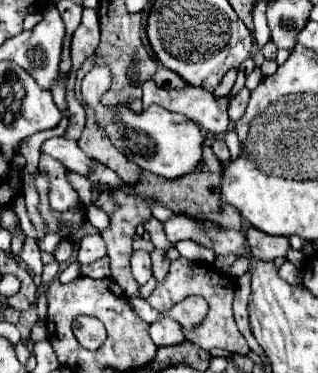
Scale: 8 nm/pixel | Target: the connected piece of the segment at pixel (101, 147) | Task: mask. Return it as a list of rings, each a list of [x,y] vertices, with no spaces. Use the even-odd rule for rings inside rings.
[[[86,114],[86,128],[78,140],[78,146],[92,158],[114,170],[126,184],[138,184],[142,170],[130,162],[112,142],[106,138],[106,132],[98,126],[96,114]]]

